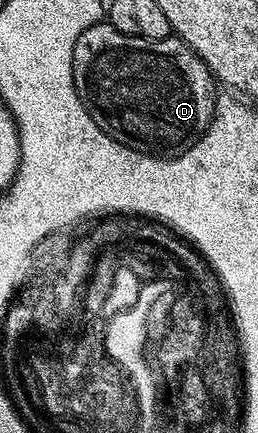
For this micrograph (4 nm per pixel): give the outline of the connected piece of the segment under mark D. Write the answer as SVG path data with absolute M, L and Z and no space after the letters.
M108 22L93 24L80 34L80 38L76 38L76 46L72 50L72 70L76 90L96 126L100 126L104 134L116 138L116 142L137 152L167 158L178 156L188 151L206 133L206 127L214 116L216 81L206 63L173 34L162 40L132 38L128 34L120 34L120 30Z

